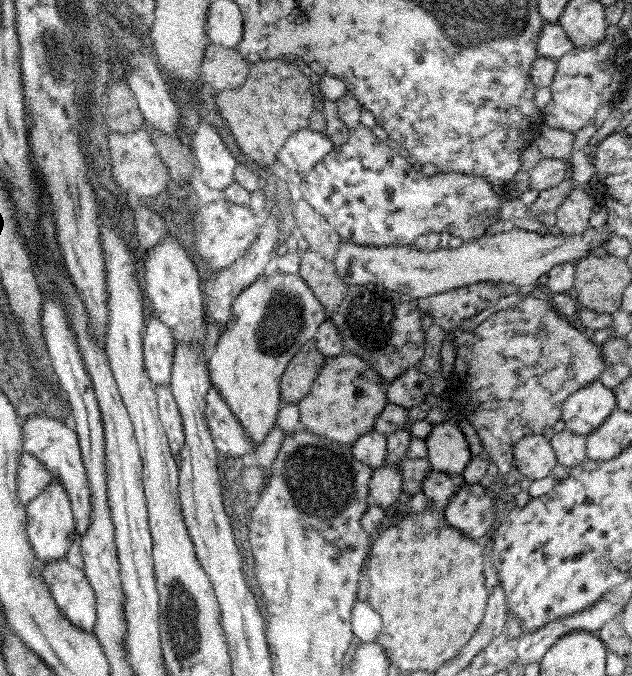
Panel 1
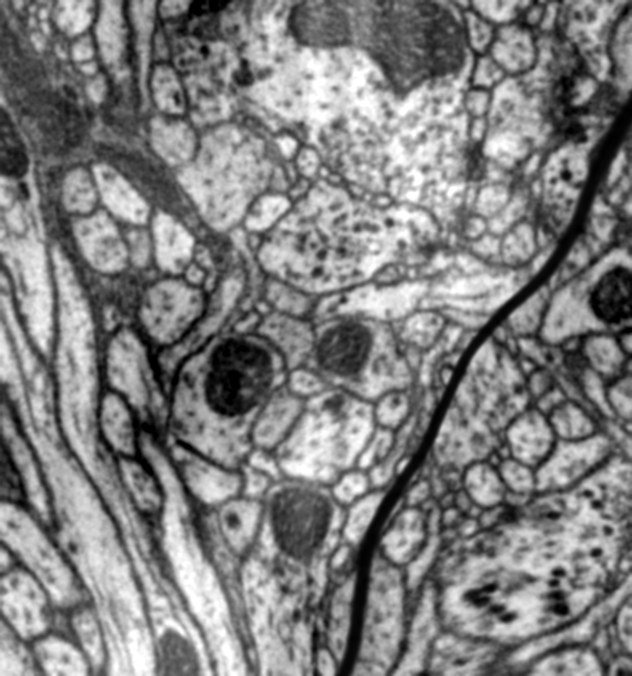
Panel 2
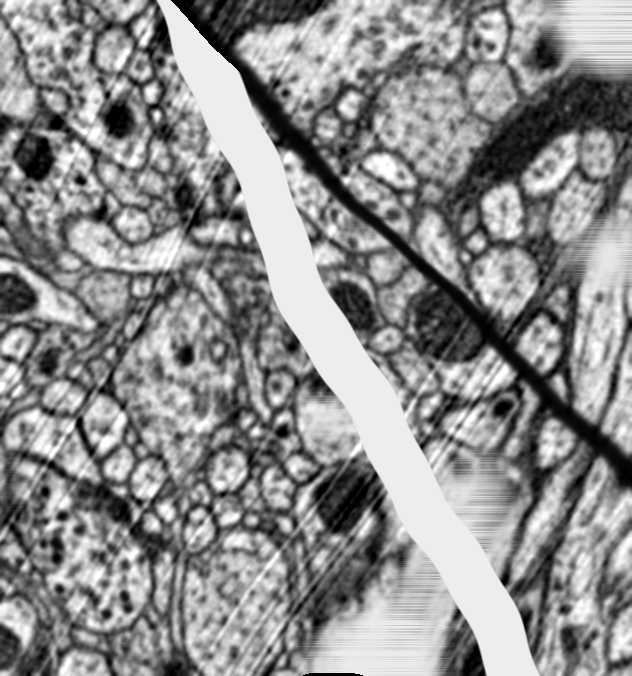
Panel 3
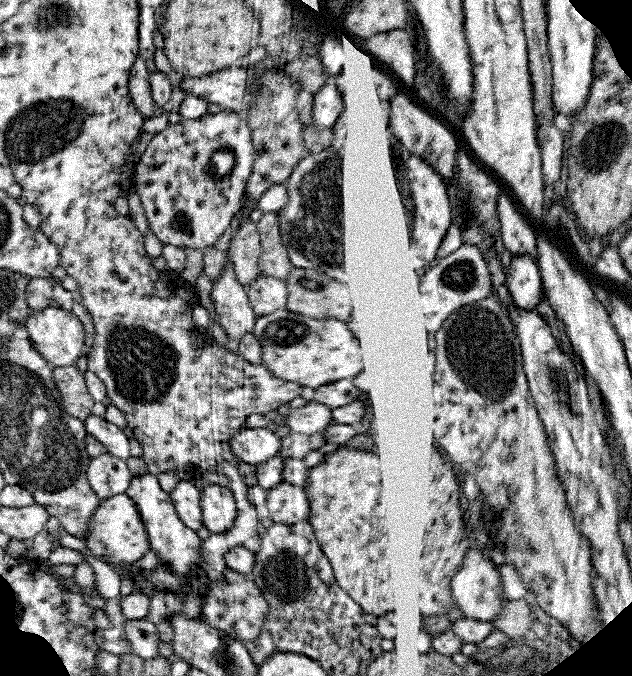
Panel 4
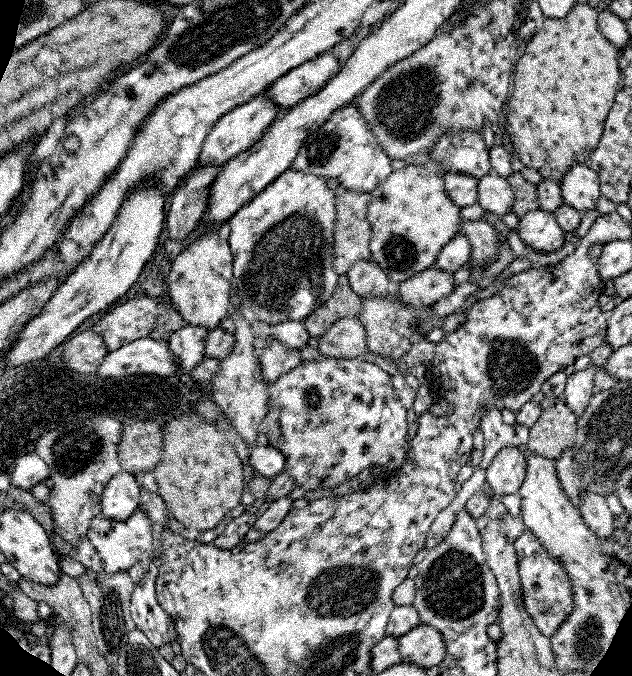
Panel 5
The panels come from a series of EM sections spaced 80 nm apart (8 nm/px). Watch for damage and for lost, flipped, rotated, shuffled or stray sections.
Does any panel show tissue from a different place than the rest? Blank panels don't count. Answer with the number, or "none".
none

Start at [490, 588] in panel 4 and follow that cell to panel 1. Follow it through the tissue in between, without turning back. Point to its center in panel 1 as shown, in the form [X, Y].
[369, 665]

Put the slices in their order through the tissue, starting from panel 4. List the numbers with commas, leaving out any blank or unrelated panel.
4, 5, 3, 2, 1

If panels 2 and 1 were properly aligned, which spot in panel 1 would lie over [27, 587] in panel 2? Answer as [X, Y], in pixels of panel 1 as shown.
[58, 515]

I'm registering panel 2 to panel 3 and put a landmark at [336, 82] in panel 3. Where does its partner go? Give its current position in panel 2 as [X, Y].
[293, 120]

